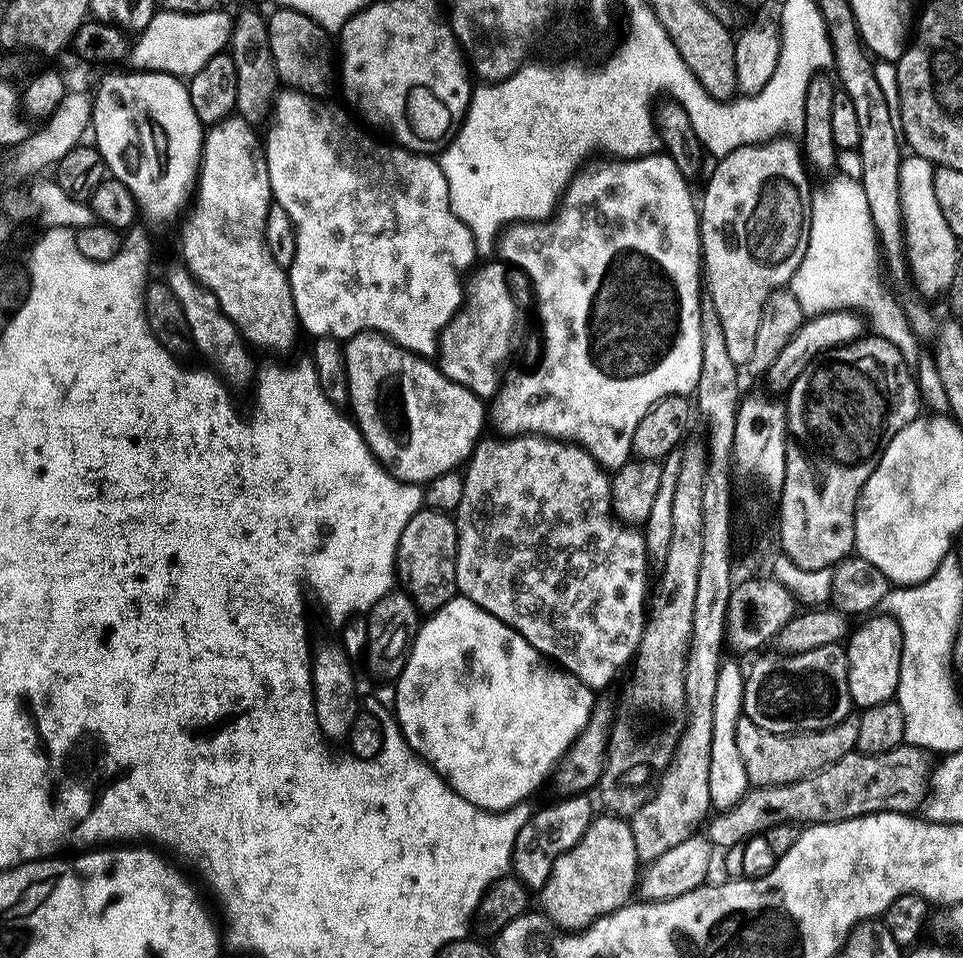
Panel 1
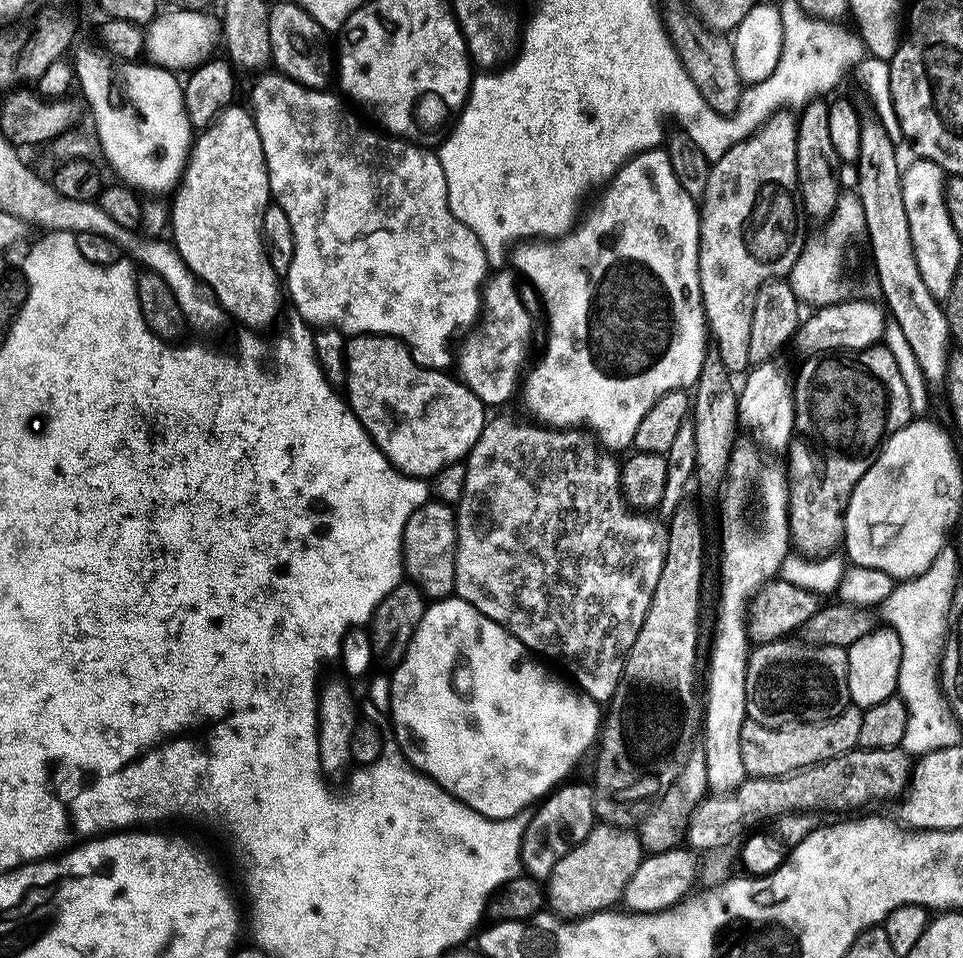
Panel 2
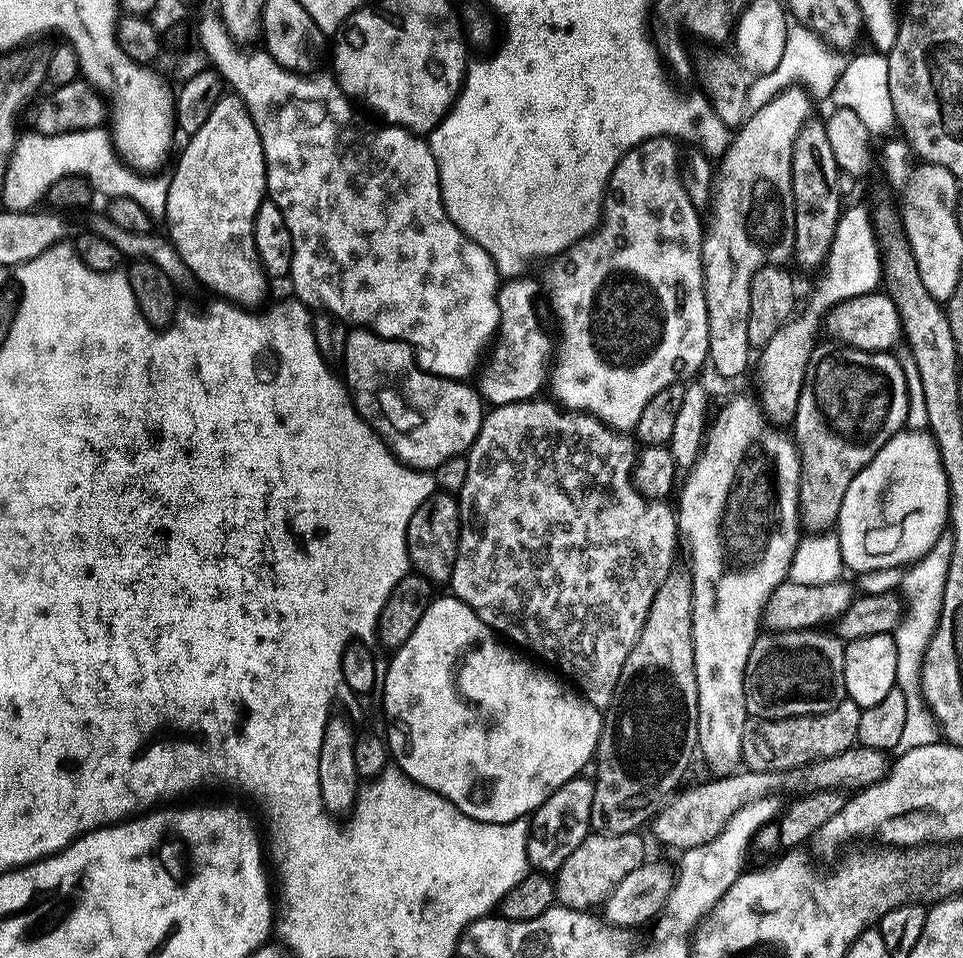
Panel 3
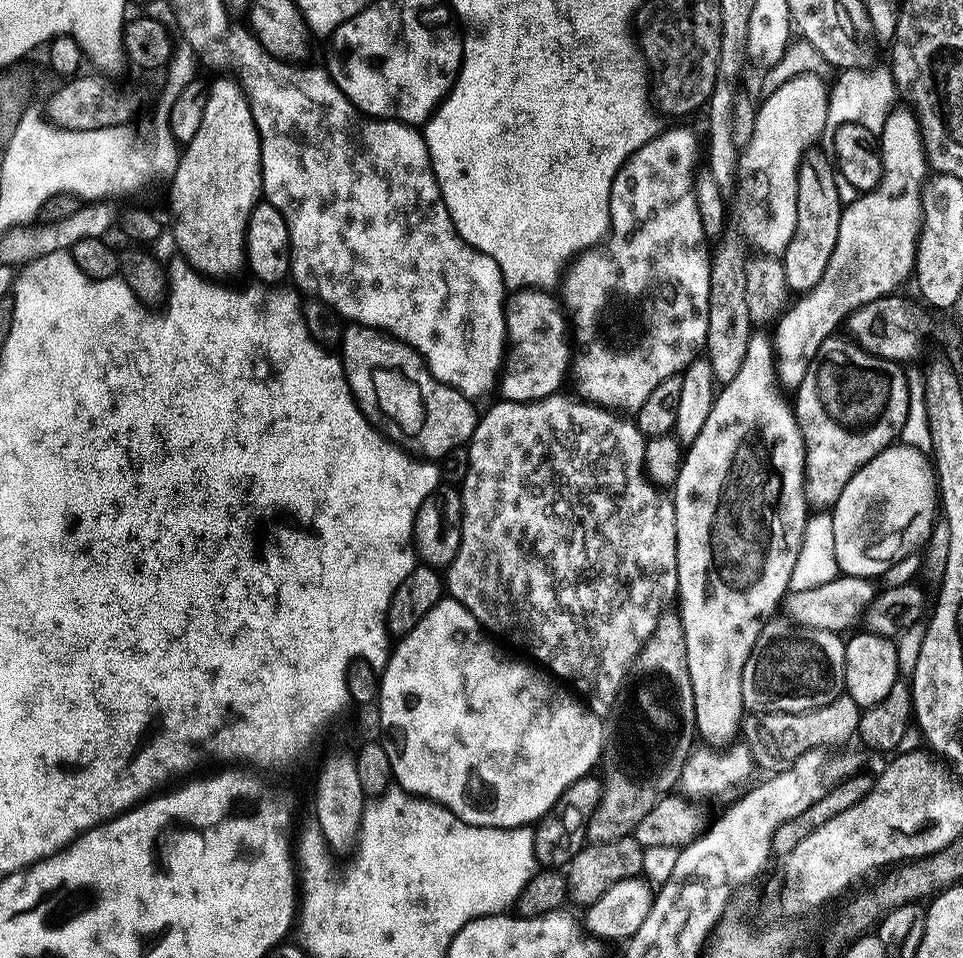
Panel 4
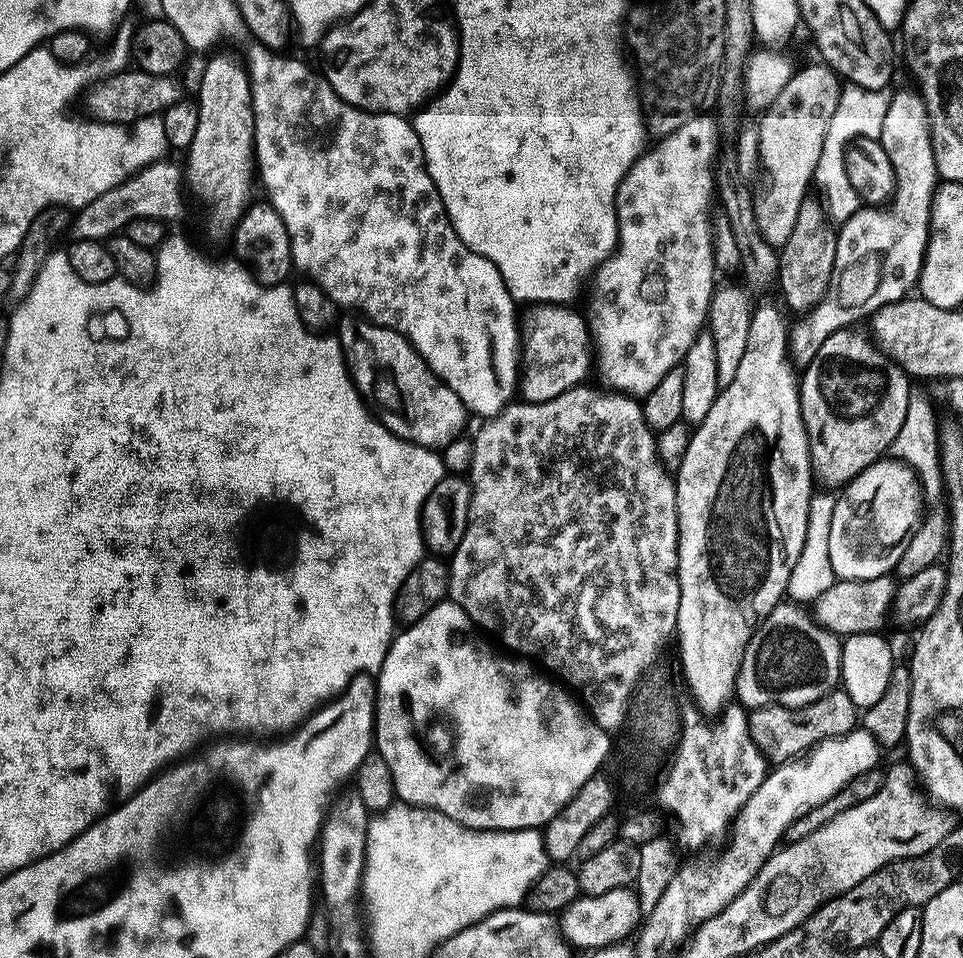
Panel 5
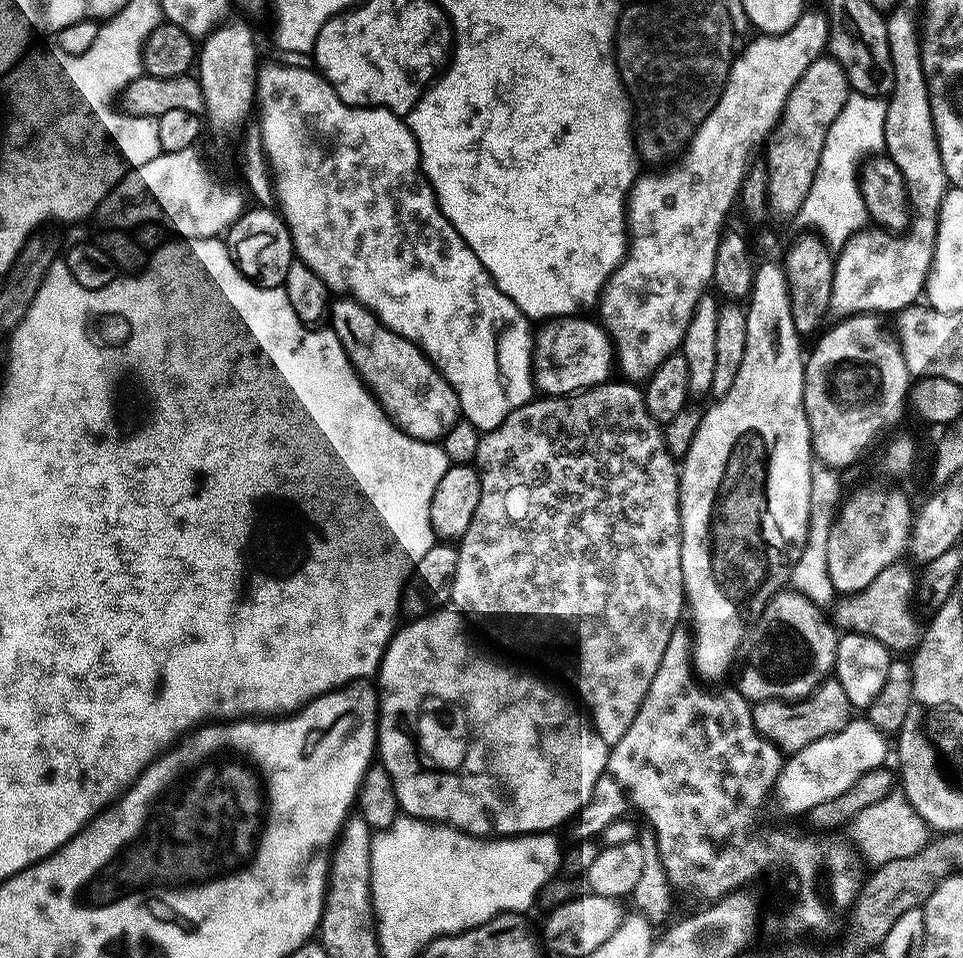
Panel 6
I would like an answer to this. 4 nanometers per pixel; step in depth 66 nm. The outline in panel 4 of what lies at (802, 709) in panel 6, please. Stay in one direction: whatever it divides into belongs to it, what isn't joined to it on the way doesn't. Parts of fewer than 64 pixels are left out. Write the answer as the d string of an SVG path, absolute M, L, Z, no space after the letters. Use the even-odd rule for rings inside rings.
M843 695L833 704L809 712L753 712L742 720L742 743L750 750L753 765L764 774L785 772L807 752L836 748L853 739L860 721L860 705Z

